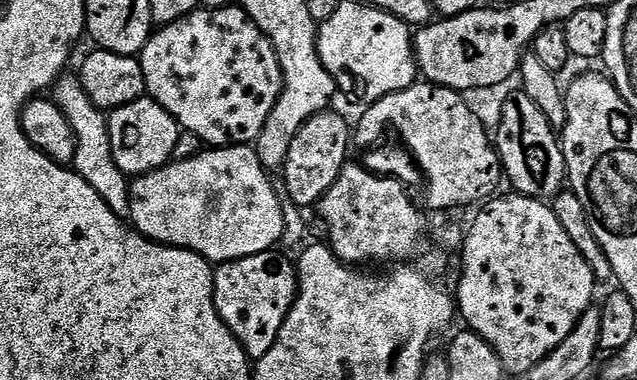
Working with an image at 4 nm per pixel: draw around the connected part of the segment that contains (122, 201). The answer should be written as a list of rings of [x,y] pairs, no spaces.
[[[64,74],[55,81],[53,99],[56,106],[65,114],[65,118],[69,118],[69,124],[73,126],[73,132],[77,138],[74,171],[78,172],[81,178],[85,178],[85,182],[89,182],[89,186],[93,186],[93,190],[97,190],[97,194],[101,194],[101,198],[107,203],[109,210],[113,210],[113,214],[124,218],[130,217],[131,185],[128,176],[123,173],[121,166],[117,166],[117,162],[113,158],[113,146],[109,142],[109,126],[107,125],[108,113],[104,109],[98,108],[89,98],[89,94],[85,94],[85,86],[81,86],[78,75],[75,74]]]

